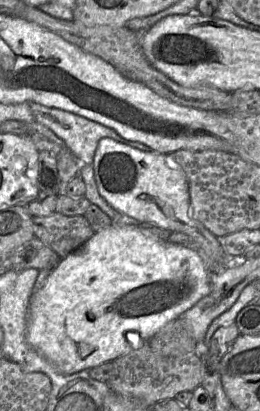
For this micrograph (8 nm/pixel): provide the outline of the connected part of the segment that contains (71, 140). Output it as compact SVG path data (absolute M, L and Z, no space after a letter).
M28 102L35 121L51 129L80 161L81 167L92 164L98 142L108 137L117 142L152 152L147 145L123 138L113 129L74 113Z

